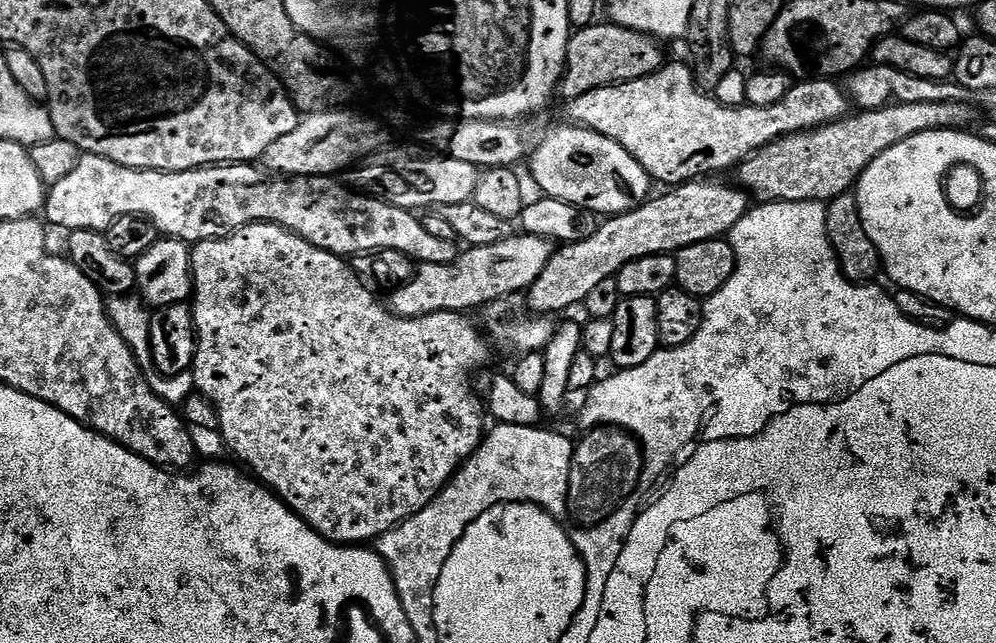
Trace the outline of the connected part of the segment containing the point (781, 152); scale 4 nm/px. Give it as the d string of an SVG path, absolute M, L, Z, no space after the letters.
M914 102L913 104L889 104L886 108L857 111L843 120L835 120L832 124L824 124L821 128L810 128L806 132L795 132L789 136L778 138L766 146L762 146L753 156L746 157L735 169L735 179L739 187L748 193L753 201L762 204L775 204L777 200L786 202L806 202L814 200L827 202L834 197L849 191L860 179L860 175L890 146L898 146L898 142L906 142L906 138L914 138L914 134L933 132L950 128L964 130L972 120L973 109L962 102Z

